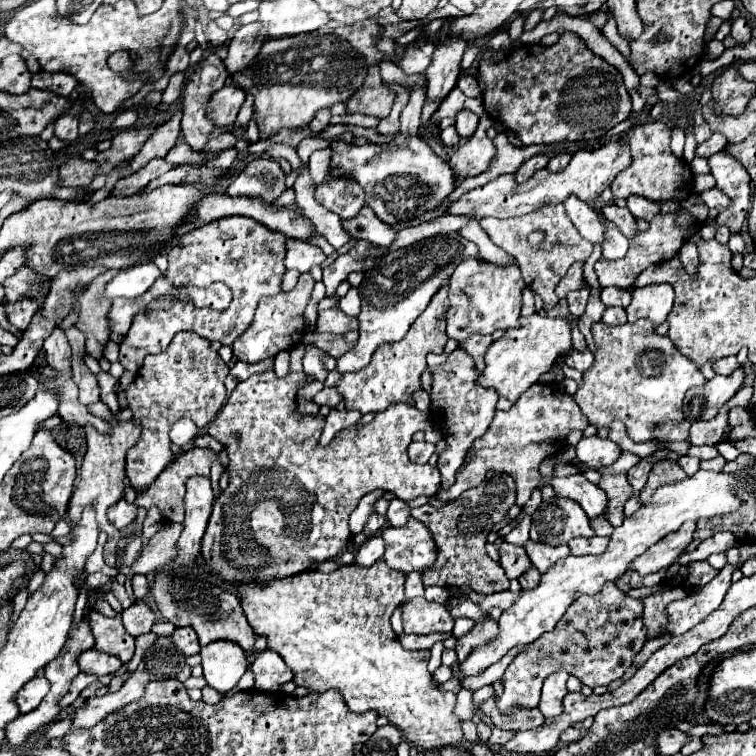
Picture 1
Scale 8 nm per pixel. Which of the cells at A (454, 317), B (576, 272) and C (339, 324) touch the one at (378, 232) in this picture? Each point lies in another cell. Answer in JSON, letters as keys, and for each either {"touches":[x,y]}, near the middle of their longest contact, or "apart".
{"A":"apart","B":"apart","C":"apart"}

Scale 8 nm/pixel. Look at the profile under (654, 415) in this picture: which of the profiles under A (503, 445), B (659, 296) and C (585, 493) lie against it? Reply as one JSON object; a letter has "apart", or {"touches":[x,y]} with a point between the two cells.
{"A":{"touches":[580,409]},"B":{"touches":[642,319]},"C":"apart"}

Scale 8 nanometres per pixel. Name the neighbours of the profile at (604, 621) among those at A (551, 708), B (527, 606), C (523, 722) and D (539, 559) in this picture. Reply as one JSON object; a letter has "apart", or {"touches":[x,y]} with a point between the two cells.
{"A":{"touches":[546,677]},"B":{"touches":[555,624]},"C":{"touches":[513,708]},"D":"apart"}

